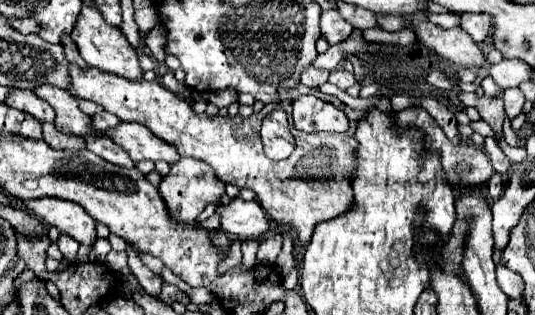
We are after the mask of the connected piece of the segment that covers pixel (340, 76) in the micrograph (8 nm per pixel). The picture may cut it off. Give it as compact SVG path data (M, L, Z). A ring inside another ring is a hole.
M334 70L334 72L330 72L330 78L328 78L328 82L332 82L332 84L336 84L340 90L346 90L346 88L350 88L356 80L354 80L354 74L350 74L350 72L346 72L346 70Z

